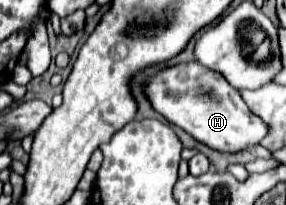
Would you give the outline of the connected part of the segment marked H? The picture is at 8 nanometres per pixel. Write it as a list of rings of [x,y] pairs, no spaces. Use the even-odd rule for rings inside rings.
[[[198,62],[176,64],[156,72],[146,80],[144,96],[168,122],[220,152],[240,152],[244,148],[252,148],[266,136],[266,124],[250,112],[238,90],[234,90],[220,74],[206,70]]]

